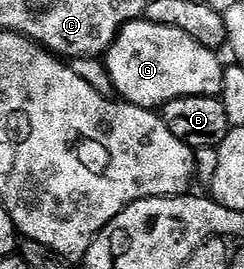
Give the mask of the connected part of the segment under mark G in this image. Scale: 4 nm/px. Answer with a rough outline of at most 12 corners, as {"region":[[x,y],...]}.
{"region":[[135,20],[104,55],[121,101],[221,95],[224,62]]}

